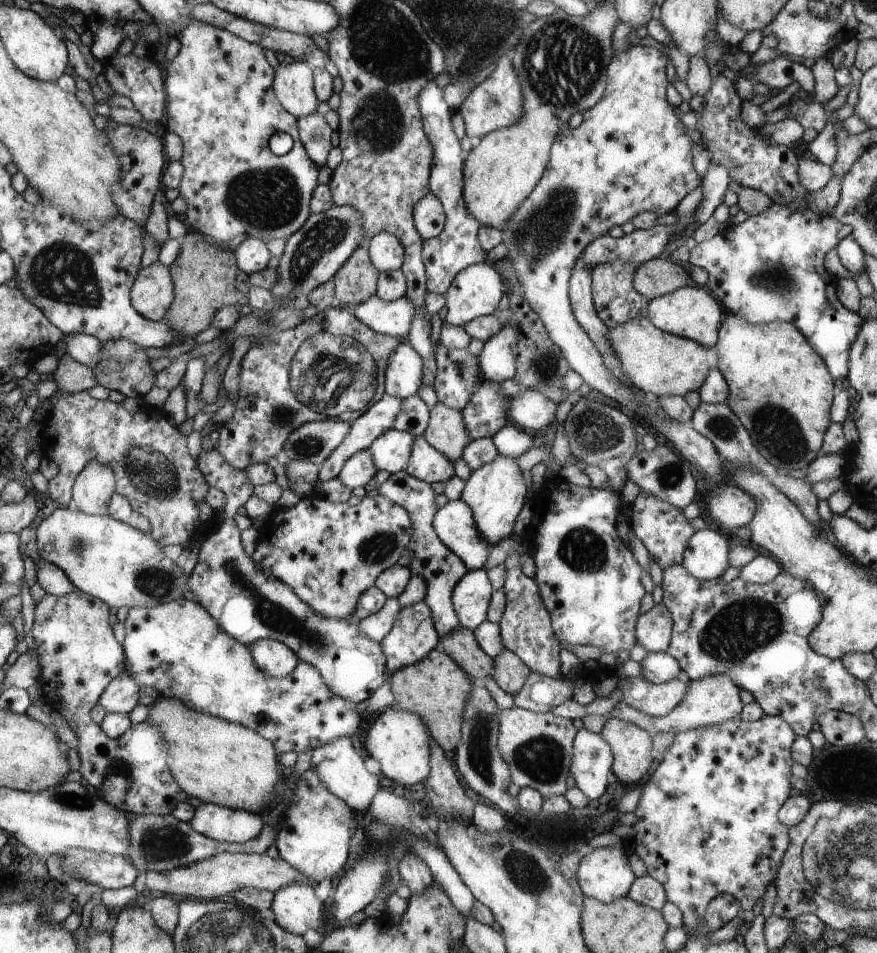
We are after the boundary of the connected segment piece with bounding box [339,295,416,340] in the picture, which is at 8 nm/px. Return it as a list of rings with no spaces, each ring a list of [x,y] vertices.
[[[374,295],[356,306],[339,306],[354,313],[372,330],[404,340],[408,336],[416,312],[414,301],[408,295],[392,302],[383,301]]]

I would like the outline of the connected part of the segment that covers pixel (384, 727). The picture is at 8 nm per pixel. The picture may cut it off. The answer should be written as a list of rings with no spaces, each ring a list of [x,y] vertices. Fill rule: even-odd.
[[[392,708],[376,718],[364,742],[369,756],[380,764],[381,775],[402,784],[418,784],[427,780],[432,768],[432,746],[432,734],[420,715]]]

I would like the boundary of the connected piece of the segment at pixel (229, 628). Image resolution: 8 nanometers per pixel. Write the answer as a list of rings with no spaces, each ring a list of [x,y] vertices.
[[[215,448],[202,449],[198,455],[198,466],[205,475],[210,487],[221,490],[227,503],[223,508],[224,520],[209,536],[205,537],[198,554],[198,562],[190,573],[189,591],[195,594],[200,604],[212,615],[213,619],[232,638],[237,639],[244,646],[249,647],[262,639],[274,639],[284,643],[299,658],[315,666],[328,687],[335,695],[343,699],[350,699],[353,703],[361,703],[370,698],[370,694],[380,688],[388,679],[386,674],[386,657],[381,649],[381,643],[372,637],[366,636],[361,629],[360,622],[354,616],[341,619],[331,619],[318,614],[311,609],[282,579],[270,575],[251,556],[248,556],[240,542],[240,530],[234,528],[233,518],[240,506],[245,506],[246,501],[253,495],[255,487],[247,477],[245,469],[237,469],[224,460],[224,456]]]

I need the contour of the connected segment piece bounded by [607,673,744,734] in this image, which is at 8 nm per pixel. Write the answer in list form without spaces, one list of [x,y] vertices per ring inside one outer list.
[[[716,673],[698,680],[690,680],[689,688],[681,704],[665,717],[648,716],[624,701],[616,703],[614,709],[607,716],[634,723],[649,731],[650,734],[658,734],[664,730],[676,730],[676,734],[678,734],[690,729],[720,725],[723,722],[739,718],[744,710],[740,699],[740,689],[741,687],[733,681],[733,678],[724,673]]]

